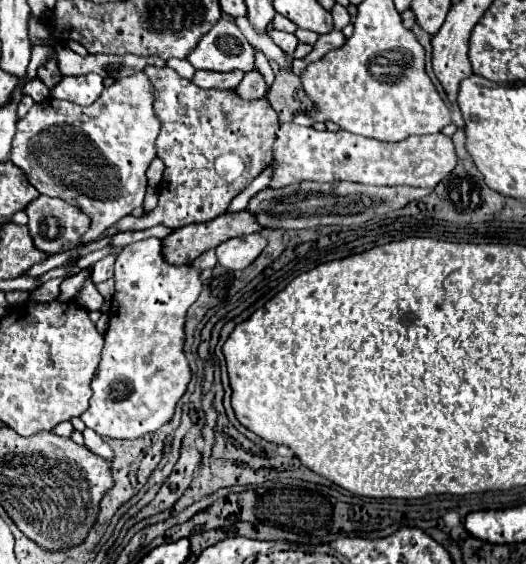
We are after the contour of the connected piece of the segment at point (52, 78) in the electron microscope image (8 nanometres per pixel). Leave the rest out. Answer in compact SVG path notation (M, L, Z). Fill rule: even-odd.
M49 57L39 69L37 69L37 77L51 89L53 85L57 85L57 81L61 81L61 71L57 67L57 59L55 57Z

